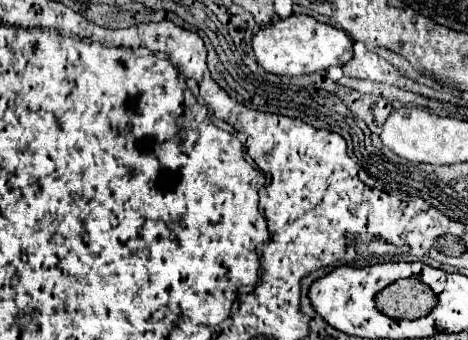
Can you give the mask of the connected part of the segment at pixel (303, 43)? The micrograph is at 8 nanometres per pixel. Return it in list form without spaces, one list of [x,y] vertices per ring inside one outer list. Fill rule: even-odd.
[[[296,16],[272,22],[252,38],[256,62],[278,76],[300,76],[326,70],[330,66],[344,66],[352,58],[352,40],[344,30],[322,24],[310,16]]]

